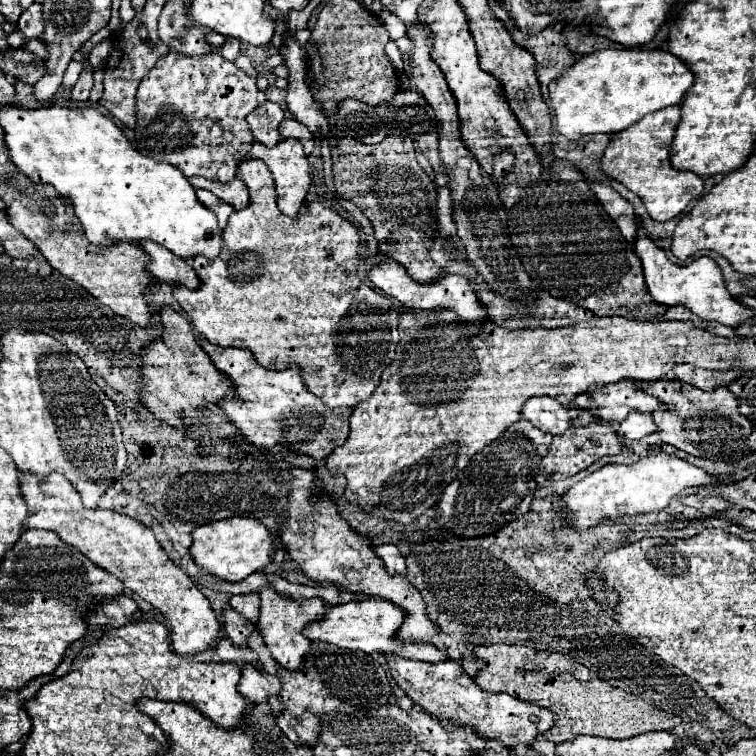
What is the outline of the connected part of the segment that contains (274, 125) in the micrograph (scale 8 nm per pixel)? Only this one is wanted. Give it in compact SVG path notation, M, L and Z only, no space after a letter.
M264 101L248 115L248 125L256 141L264 143L266 147L272 147L280 141L278 125L282 119L284 119L284 111L280 109L280 105L272 101Z

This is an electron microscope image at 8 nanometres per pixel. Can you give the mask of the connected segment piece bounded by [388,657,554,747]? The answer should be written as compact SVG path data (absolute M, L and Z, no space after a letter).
M390 657L388 667L394 681L406 691L406 695L426 713L438 717L442 725L452 723L454 727L472 727L476 735L500 741L506 747L514 747L514 741L532 747L532 743L554 724L554 714L544 707L518 701L506 693L482 691L458 661L446 659L444 663L422 663Z

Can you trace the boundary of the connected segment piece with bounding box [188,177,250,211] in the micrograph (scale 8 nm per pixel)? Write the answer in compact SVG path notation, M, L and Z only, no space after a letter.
M190 177L188 179L194 187L200 187L200 189L208 189L212 191L216 197L220 197L222 201L230 203L234 209L242 209L246 207L246 203L250 203L250 193L246 191L246 183L242 183L242 179L234 179L230 183L218 183L218 181L206 181L202 177Z

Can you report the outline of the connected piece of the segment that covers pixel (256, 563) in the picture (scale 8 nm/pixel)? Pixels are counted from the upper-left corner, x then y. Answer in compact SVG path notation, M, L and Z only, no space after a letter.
M230 517L208 525L200 525L192 531L192 545L190 545L192 561L200 569L224 581L242 581L250 573L260 571L270 563L272 551L274 547L270 531L266 531L266 527L252 517Z

